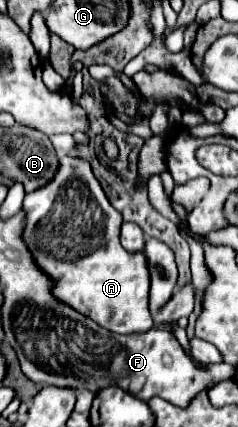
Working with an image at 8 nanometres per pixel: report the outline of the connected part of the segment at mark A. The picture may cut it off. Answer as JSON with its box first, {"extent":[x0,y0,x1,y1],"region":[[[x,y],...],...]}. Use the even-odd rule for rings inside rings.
{"extent":[22,157,154,333],"region":[[[60,157],[56,179],[24,197],[24,231],[22,239],[32,253],[34,263],[56,279],[52,295],[90,317],[112,333],[146,333],[154,327],[148,311],[150,275],[144,253],[128,253],[120,245],[120,213],[112,209],[90,163],[76,157]],[[58,199],[60,199],[60,233],[58,233]],[[64,235],[86,235],[86,243],[62,239]]]}

